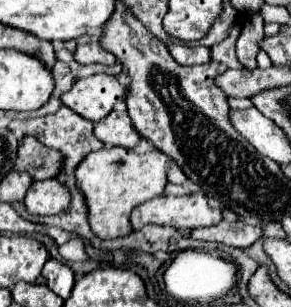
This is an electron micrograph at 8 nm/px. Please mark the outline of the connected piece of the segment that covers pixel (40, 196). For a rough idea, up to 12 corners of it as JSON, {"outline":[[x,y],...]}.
{"outline":[[57,178],[33,182],[23,204],[29,214],[59,214],[69,192]]}

